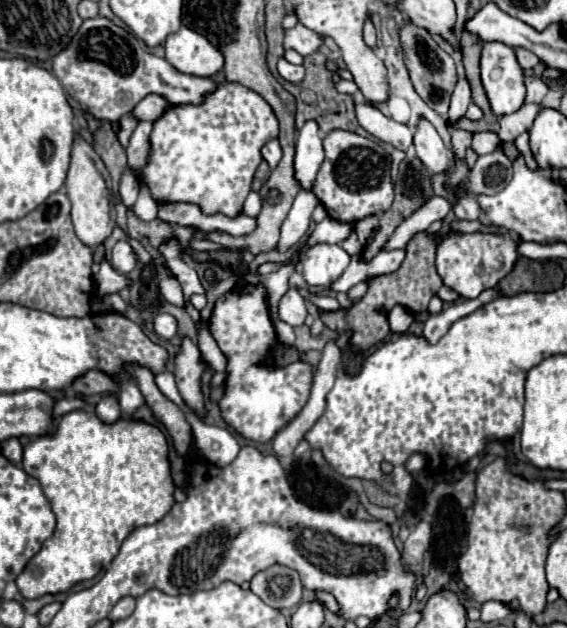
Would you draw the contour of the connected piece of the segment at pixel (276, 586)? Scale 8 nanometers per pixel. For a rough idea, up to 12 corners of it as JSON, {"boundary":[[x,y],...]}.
{"boundary":[[272,565],[250,581],[266,605],[296,607],[300,575]]}

